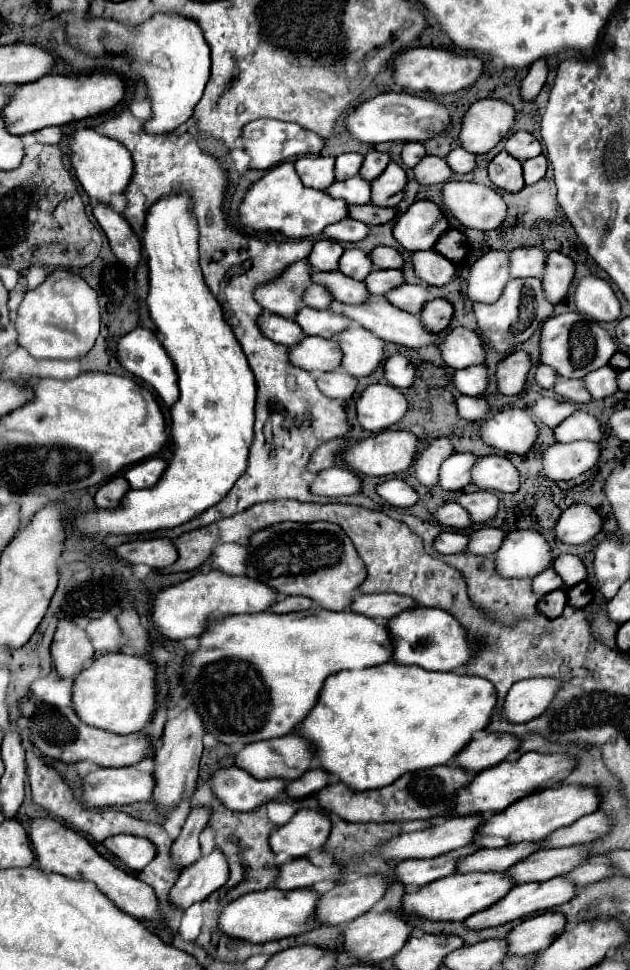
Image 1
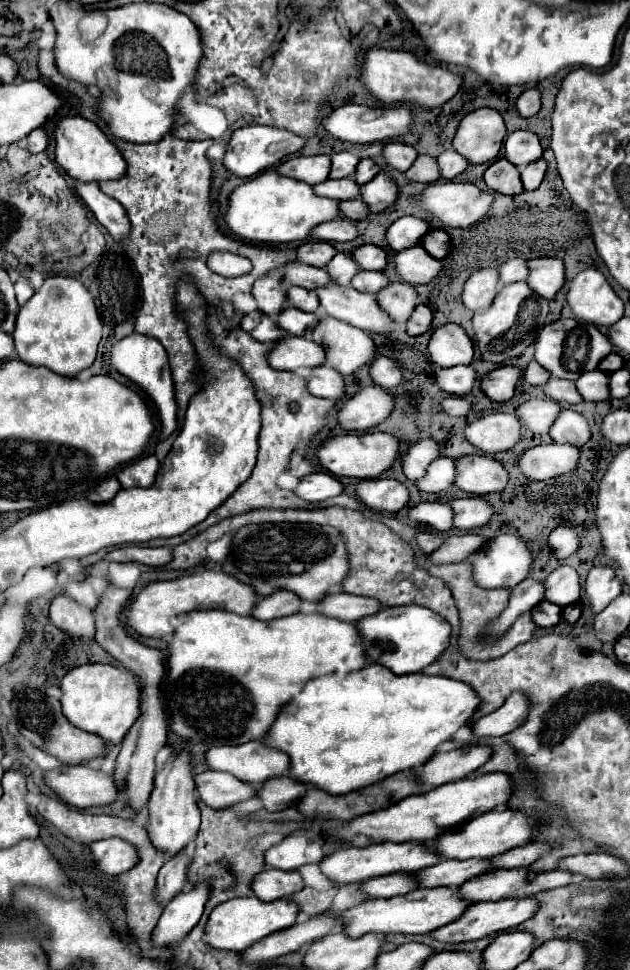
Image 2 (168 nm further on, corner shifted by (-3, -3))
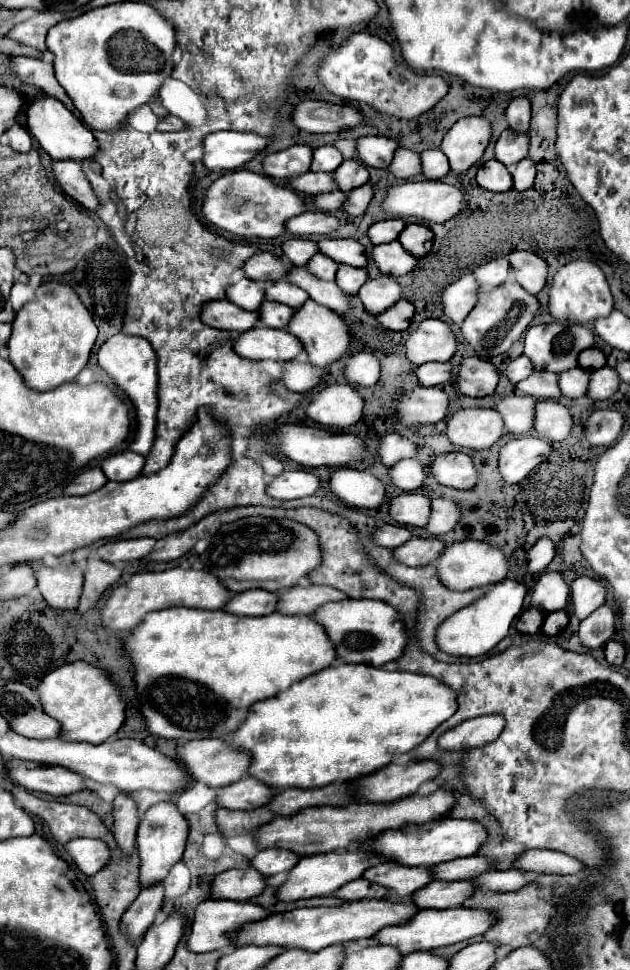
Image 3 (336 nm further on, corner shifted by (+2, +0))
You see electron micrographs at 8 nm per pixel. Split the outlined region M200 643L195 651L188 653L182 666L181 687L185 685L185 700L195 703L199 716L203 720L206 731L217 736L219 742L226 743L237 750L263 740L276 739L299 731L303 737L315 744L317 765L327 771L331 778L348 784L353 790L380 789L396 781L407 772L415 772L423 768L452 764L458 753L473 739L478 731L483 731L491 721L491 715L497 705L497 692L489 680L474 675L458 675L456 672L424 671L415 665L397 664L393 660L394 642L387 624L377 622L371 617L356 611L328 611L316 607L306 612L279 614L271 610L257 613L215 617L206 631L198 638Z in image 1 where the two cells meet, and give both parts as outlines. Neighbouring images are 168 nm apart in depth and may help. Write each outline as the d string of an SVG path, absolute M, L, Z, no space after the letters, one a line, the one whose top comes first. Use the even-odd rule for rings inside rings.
M316 607L308 613L292 612L279 614L267 610L261 613L217 616L198 639L200 643L197 649L188 653L182 666L180 685L181 687L185 685L184 699L189 699L195 703L199 711L199 716L203 720L204 727L206 727L206 731L217 736L219 742L226 743L226 745L232 746L235 750L243 748L243 746L247 746L249 743L276 739L299 731L301 723L304 722L304 719L313 710L313 707L315 707L316 701L319 700L319 694L321 694L321 690L323 686L325 686L325 680L328 679L329 676L338 673L338 671L365 669L367 667L374 667L374 665L388 663L388 661L393 660L394 655L394 642L391 641L387 624L377 622L375 619L371 619L371 617L361 615L356 611L350 611L350 609L335 612Z
M391 660L388 663L374 665L374 667L367 667L365 669L338 671L338 673L329 676L325 680L325 686L323 686L321 694L319 694L319 700L316 701L315 707L313 707L313 710L304 719L304 722L301 723L299 733L316 745L317 765L320 766L320 769L327 771L327 774L330 774L331 778L348 784L350 789L353 790L380 789L393 783L399 776L403 776L404 773L452 764L457 754L463 752L465 746L472 741L474 734L478 731L483 731L489 725L491 715L495 711L495 705L497 705L495 686L483 677L476 677L469 674L458 675L457 671L424 671L422 667L397 664L395 660Z

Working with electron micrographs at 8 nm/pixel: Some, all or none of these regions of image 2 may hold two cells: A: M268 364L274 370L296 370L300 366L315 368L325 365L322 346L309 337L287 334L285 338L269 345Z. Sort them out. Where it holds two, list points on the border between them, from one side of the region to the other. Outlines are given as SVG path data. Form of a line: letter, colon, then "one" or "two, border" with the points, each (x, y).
A: one

